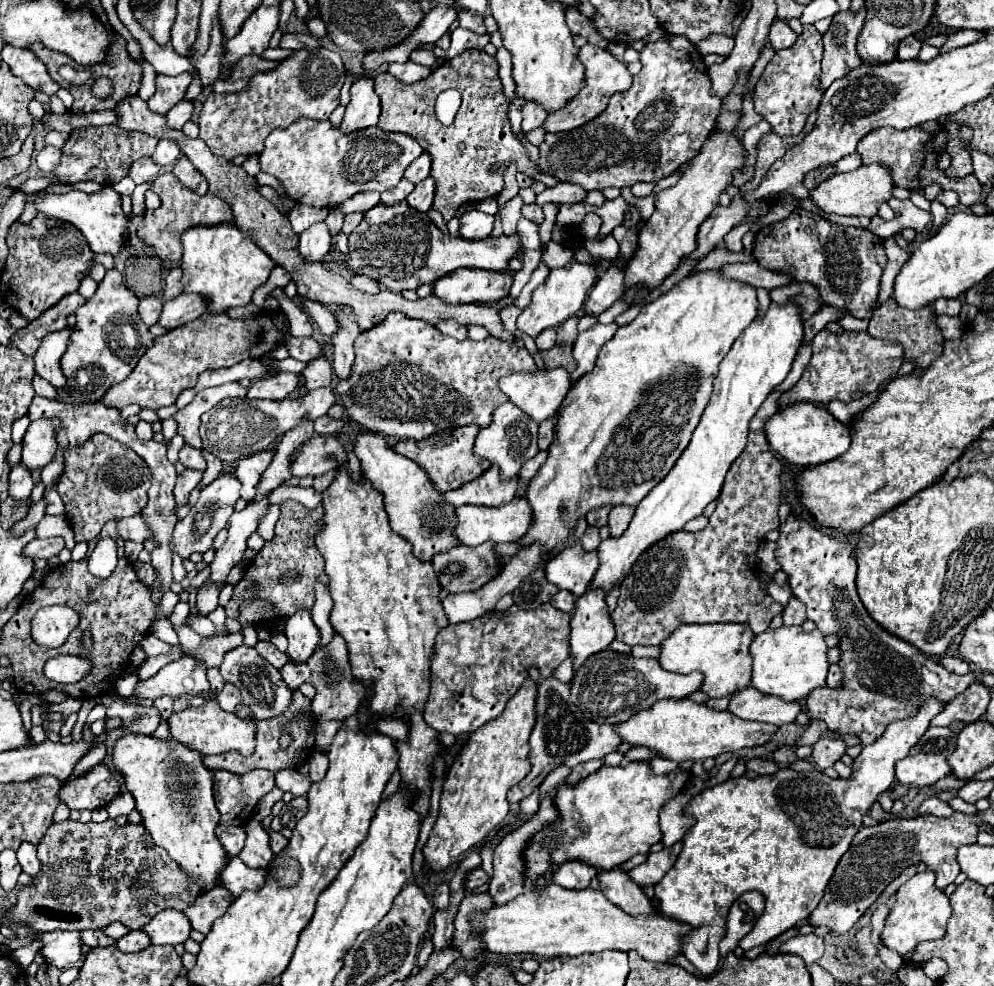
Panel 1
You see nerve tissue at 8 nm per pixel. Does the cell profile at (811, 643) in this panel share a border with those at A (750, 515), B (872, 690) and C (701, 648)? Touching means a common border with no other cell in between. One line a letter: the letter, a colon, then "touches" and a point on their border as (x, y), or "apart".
A: touches (762, 632)
B: touches (815, 689)
C: touches (750, 659)

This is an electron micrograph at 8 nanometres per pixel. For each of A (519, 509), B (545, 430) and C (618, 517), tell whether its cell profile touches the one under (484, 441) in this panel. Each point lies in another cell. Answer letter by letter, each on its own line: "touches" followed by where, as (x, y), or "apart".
A: apart
B: touches (536, 438)
C: apart

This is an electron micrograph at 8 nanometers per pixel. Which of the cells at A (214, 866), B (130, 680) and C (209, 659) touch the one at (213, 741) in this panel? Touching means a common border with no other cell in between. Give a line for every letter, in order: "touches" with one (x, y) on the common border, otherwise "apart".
A: touches (186, 745)
B: apart
C: apart

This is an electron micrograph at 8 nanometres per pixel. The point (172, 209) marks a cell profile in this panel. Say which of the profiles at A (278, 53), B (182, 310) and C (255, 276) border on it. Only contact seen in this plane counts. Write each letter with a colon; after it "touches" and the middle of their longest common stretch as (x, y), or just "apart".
A: apart
B: apart
C: touches (197, 226)

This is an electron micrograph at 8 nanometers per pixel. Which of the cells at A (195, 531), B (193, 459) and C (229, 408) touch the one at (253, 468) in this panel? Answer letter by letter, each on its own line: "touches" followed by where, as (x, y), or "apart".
A: touches (238, 479)
B: apart
C: touches (251, 455)

